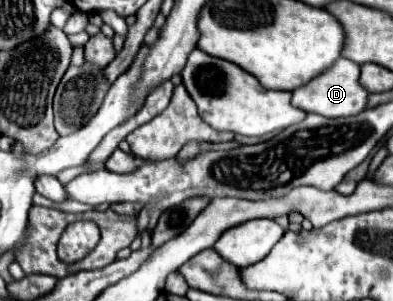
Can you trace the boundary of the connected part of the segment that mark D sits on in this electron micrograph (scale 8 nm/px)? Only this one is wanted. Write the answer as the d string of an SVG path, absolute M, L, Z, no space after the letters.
M339 59L331 71L323 71L323 75L317 75L311 79L311 83L297 87L291 95L291 103L305 113L317 113L323 117L349 117L365 109L369 93L359 85L359 65L349 59Z

